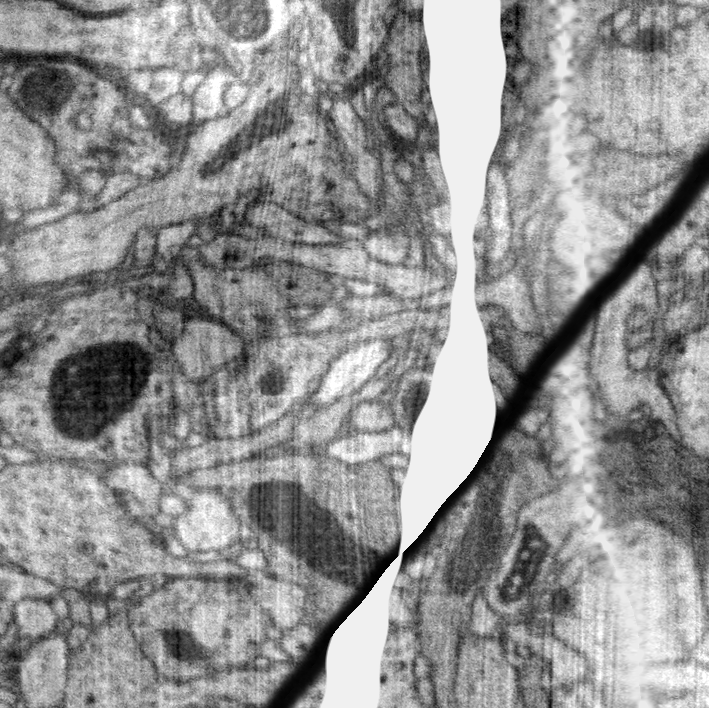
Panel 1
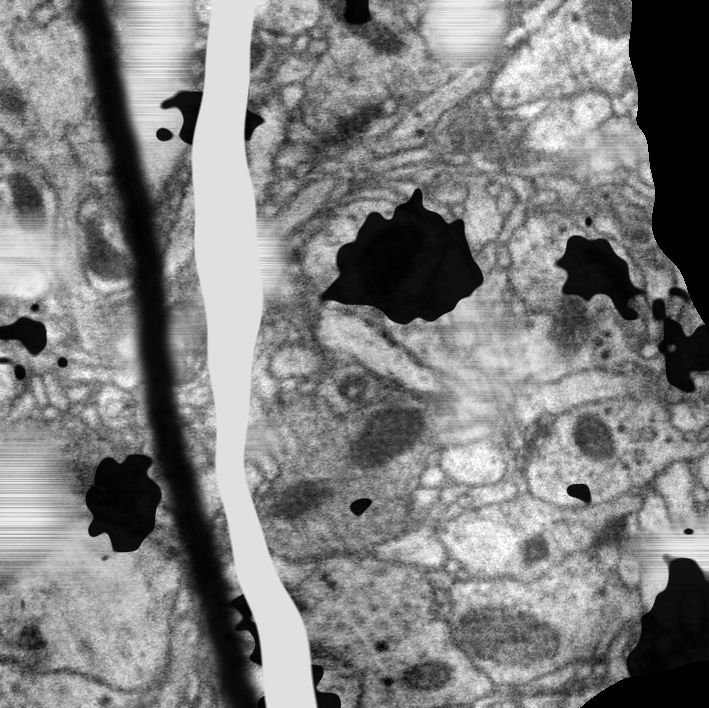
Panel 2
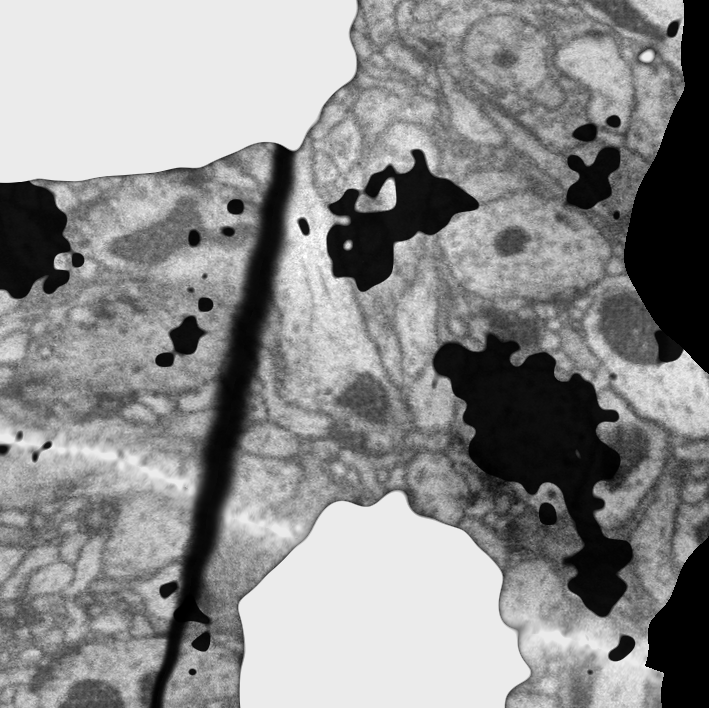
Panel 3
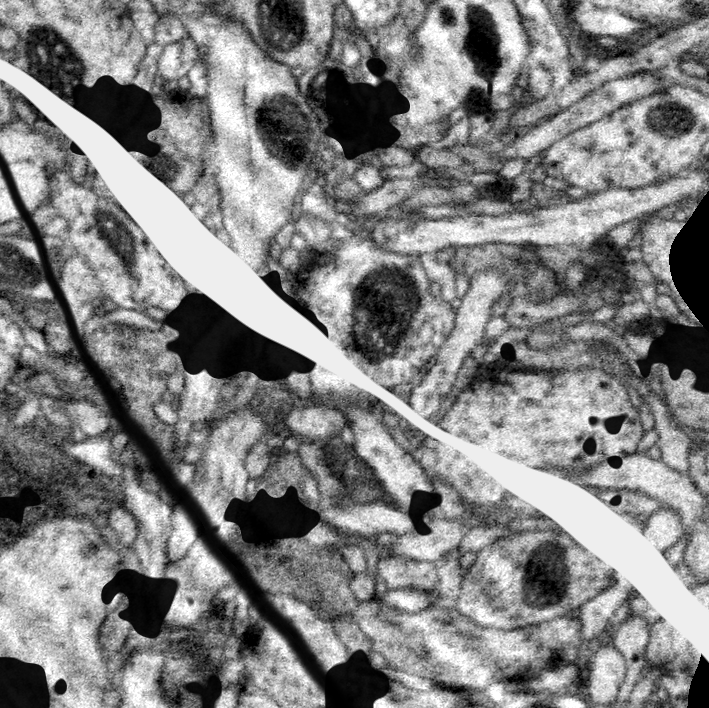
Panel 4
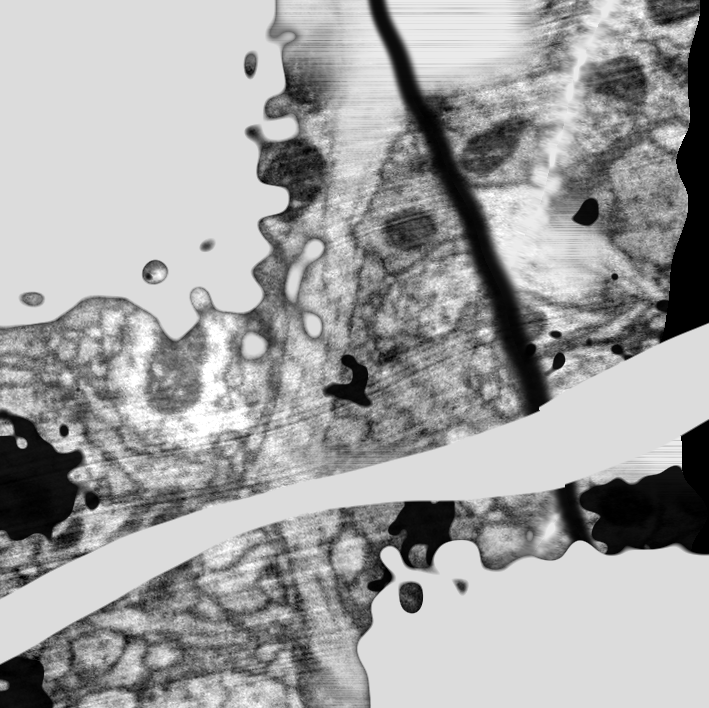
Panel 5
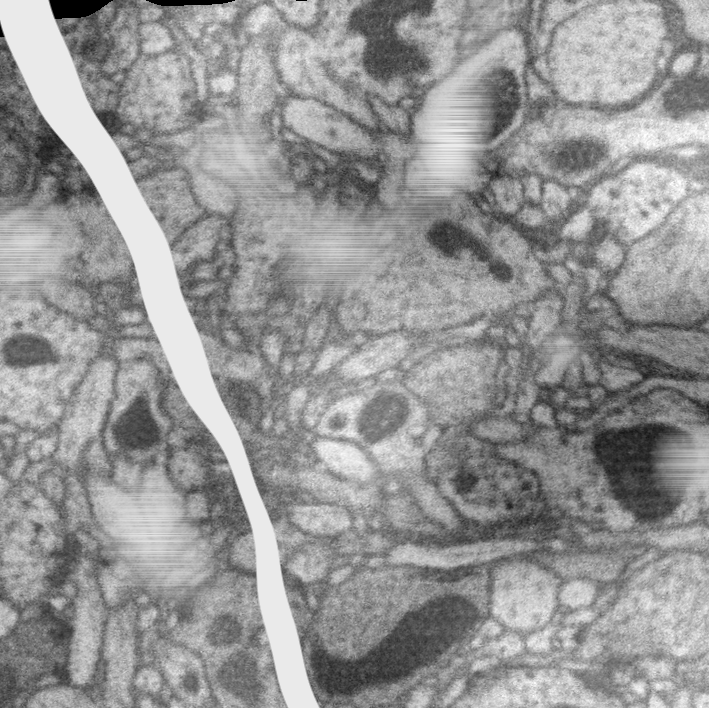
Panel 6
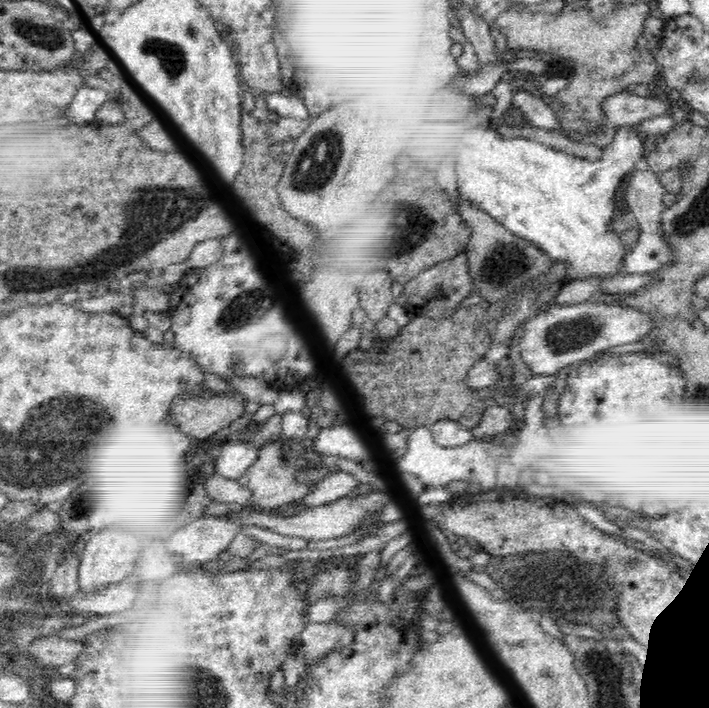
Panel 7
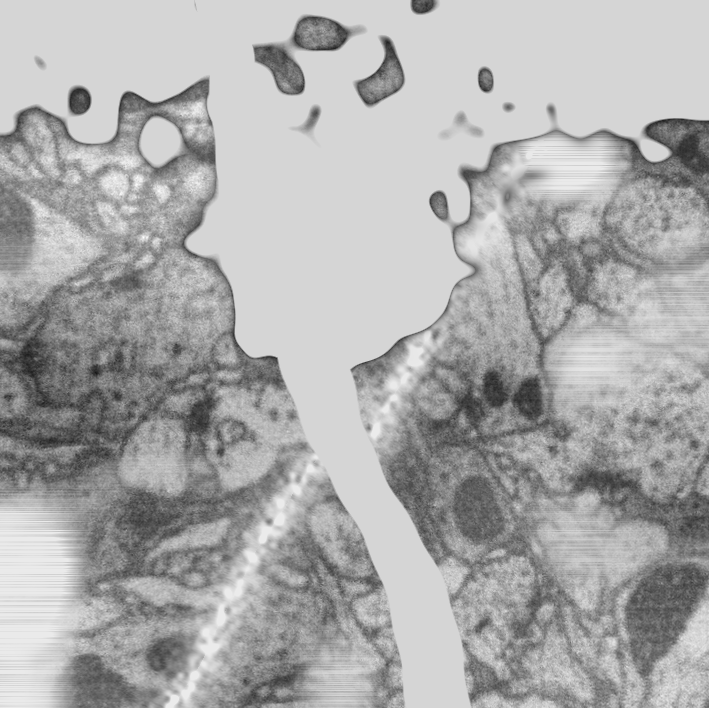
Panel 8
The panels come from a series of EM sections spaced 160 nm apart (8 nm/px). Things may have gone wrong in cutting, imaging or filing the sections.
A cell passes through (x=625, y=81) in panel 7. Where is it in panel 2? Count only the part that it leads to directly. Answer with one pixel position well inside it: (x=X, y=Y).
(x=35, y=79)

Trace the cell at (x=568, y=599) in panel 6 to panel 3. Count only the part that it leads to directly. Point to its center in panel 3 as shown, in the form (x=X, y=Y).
(x=52, y=579)

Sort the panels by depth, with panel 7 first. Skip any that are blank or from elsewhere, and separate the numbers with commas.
7, 5, 4, 2, 1, 6, 3, 8

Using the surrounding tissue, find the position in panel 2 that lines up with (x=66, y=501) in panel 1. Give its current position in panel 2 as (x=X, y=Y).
(x=596, y=409)

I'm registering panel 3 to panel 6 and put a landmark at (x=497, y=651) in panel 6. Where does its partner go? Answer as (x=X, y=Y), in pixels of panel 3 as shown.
(x=160, y=622)

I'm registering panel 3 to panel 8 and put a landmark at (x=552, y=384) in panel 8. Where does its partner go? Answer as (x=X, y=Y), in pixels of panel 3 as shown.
(x=429, y=416)

